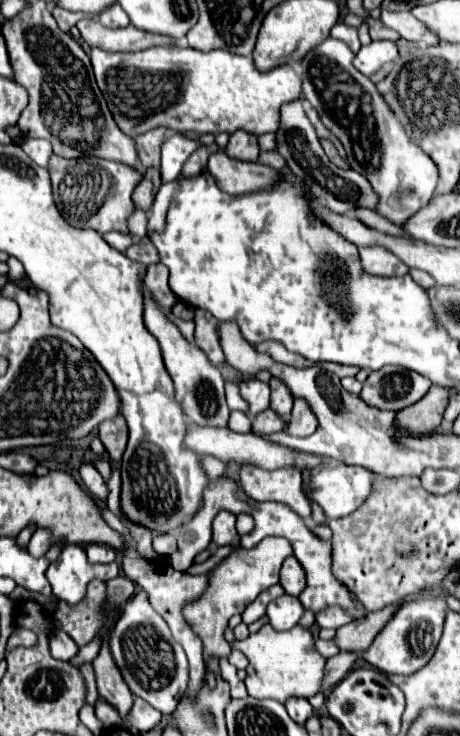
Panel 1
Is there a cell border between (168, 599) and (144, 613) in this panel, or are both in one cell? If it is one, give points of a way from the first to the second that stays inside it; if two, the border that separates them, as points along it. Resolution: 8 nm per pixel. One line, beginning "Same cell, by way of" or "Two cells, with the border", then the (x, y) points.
Two cells, with the border (138, 589), (148, 594), (152, 607), (162, 615), (172, 632), (173, 638), (184, 648), (189, 663), (189, 680)

